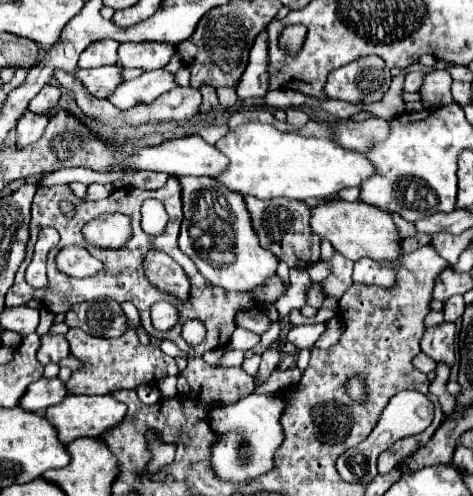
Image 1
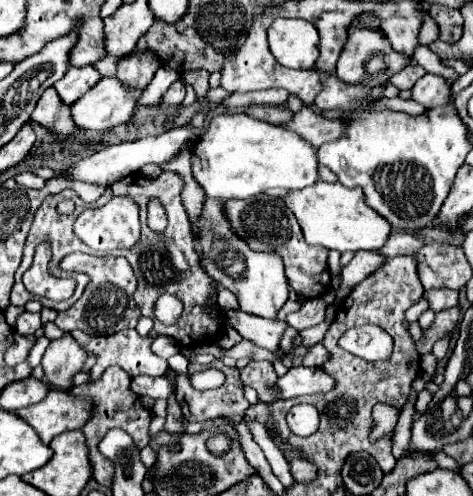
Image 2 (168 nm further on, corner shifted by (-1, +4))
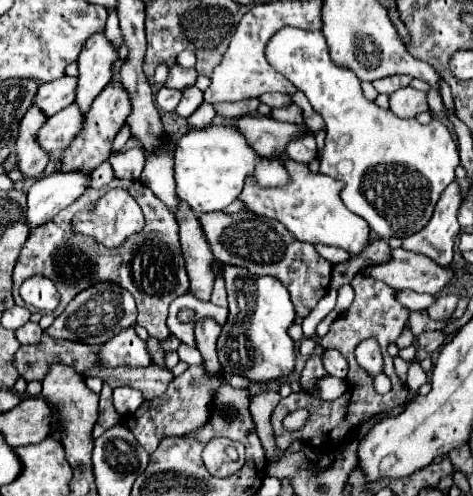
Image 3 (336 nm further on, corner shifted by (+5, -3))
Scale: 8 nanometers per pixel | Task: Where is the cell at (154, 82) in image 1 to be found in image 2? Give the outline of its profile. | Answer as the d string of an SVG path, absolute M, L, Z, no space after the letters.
M102 78L96 88L72 104L72 120L84 130L104 132L132 116L142 92L142 88L132 88L118 78Z

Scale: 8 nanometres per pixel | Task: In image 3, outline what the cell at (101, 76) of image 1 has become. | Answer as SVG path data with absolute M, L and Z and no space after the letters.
M64 75L62 79L54 79L50 83L38 85L32 105L36 105L46 117L58 113L62 107L68 107L74 103L74 83L76 83L76 77Z

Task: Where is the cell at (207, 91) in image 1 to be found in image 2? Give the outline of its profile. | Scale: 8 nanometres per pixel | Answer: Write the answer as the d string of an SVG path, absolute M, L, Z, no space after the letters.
M184 72L184 78L188 80L188 84L192 84L192 88L196 90L198 100L204 100L210 84L208 84L208 72Z

